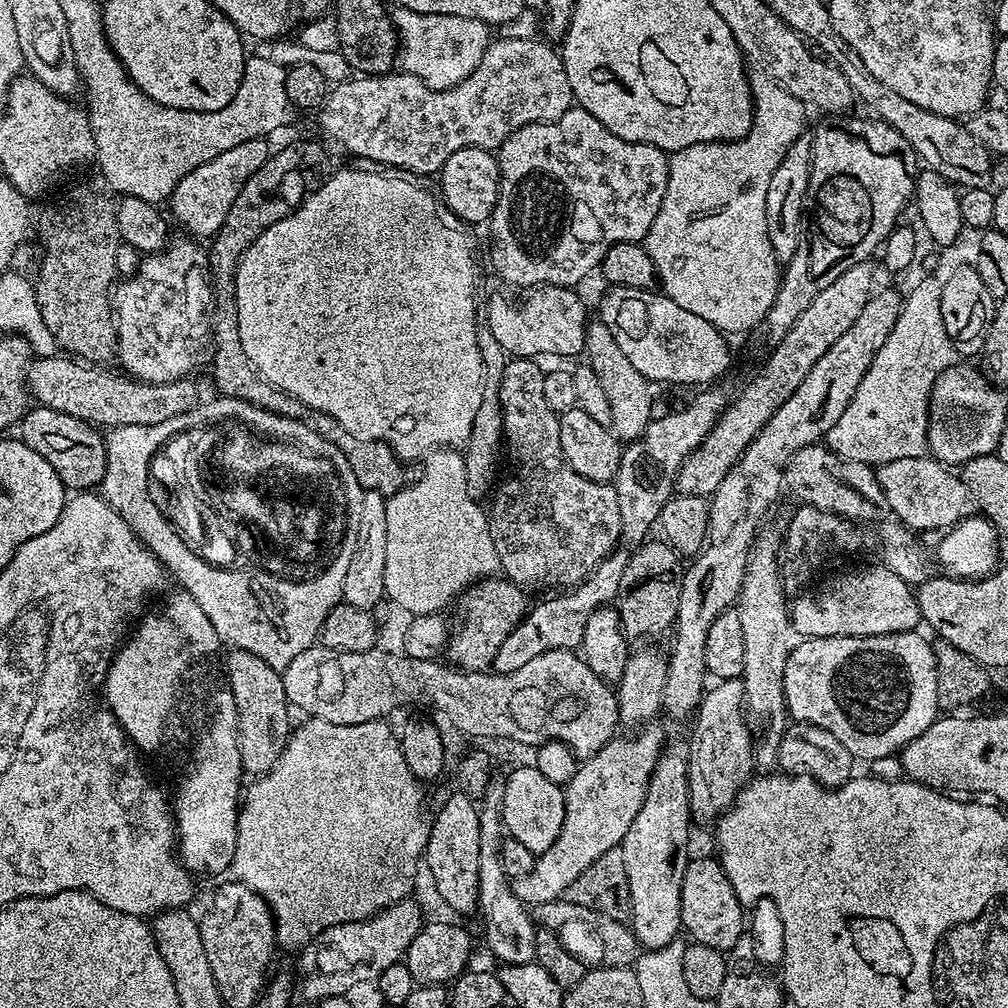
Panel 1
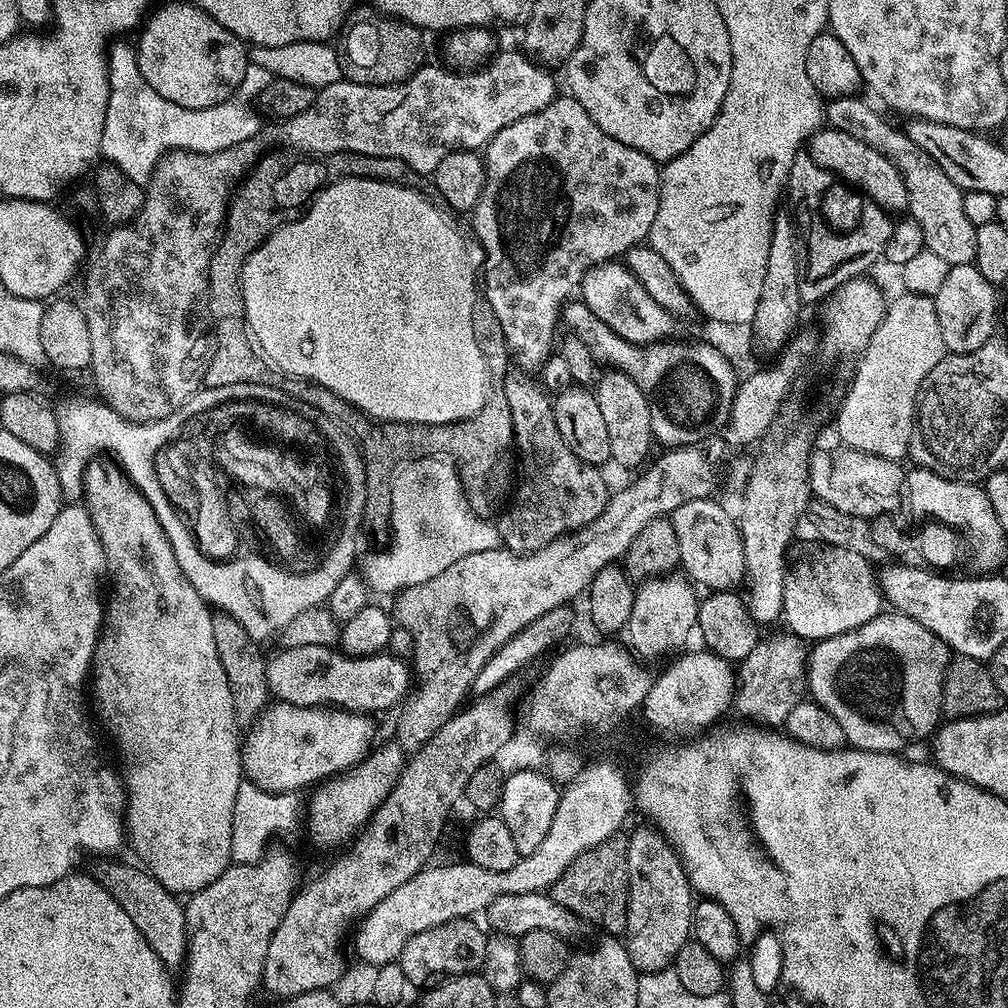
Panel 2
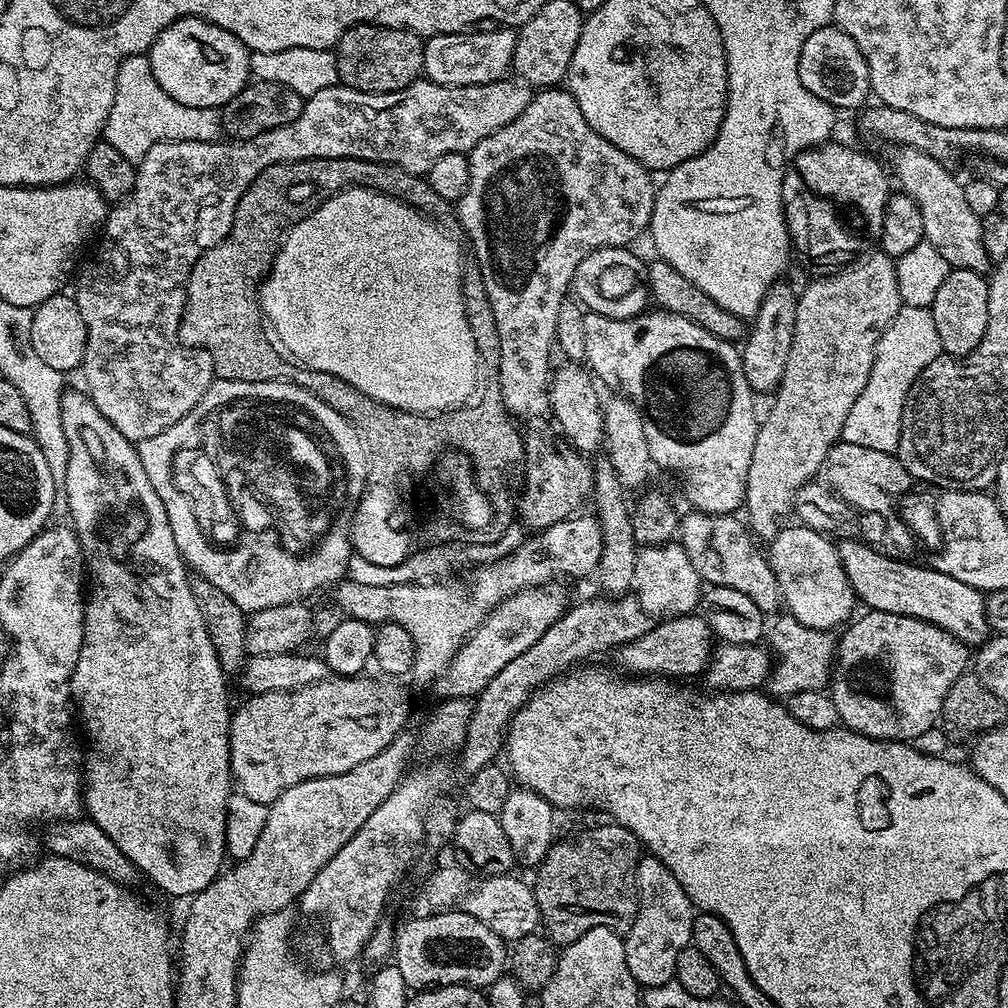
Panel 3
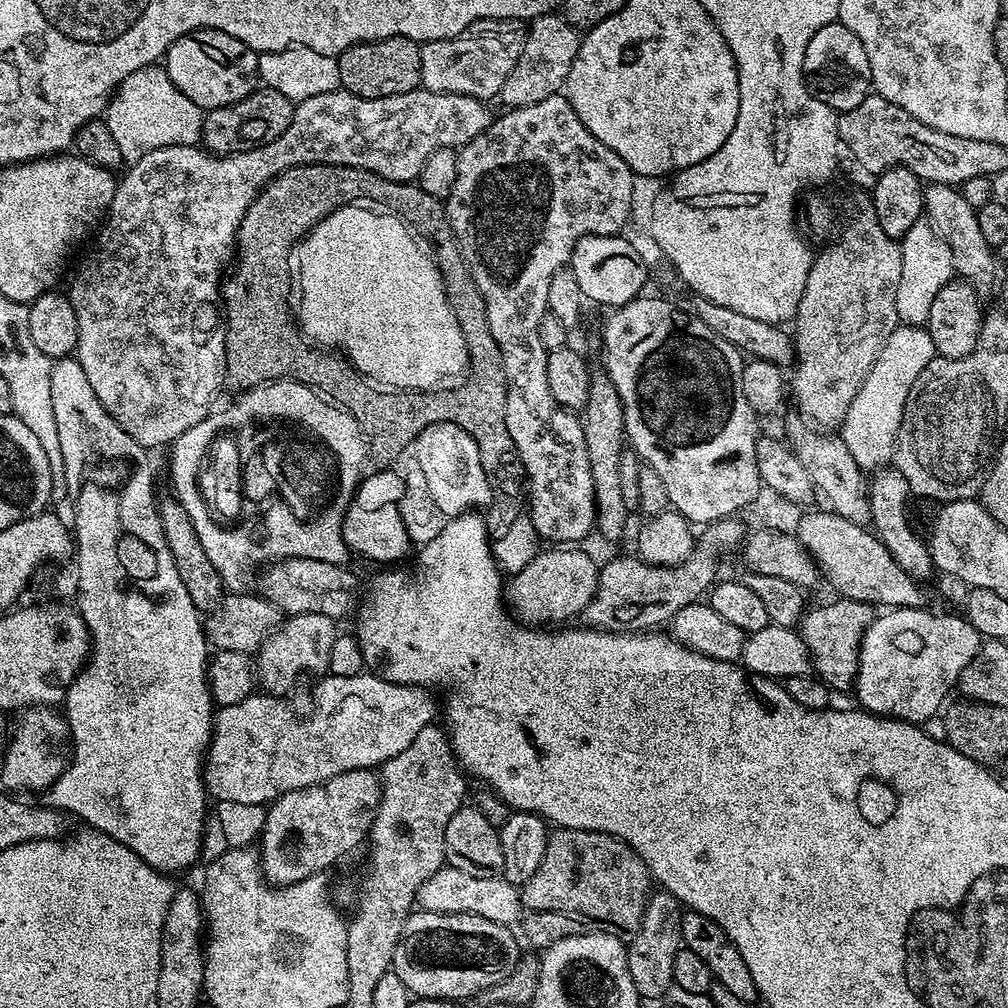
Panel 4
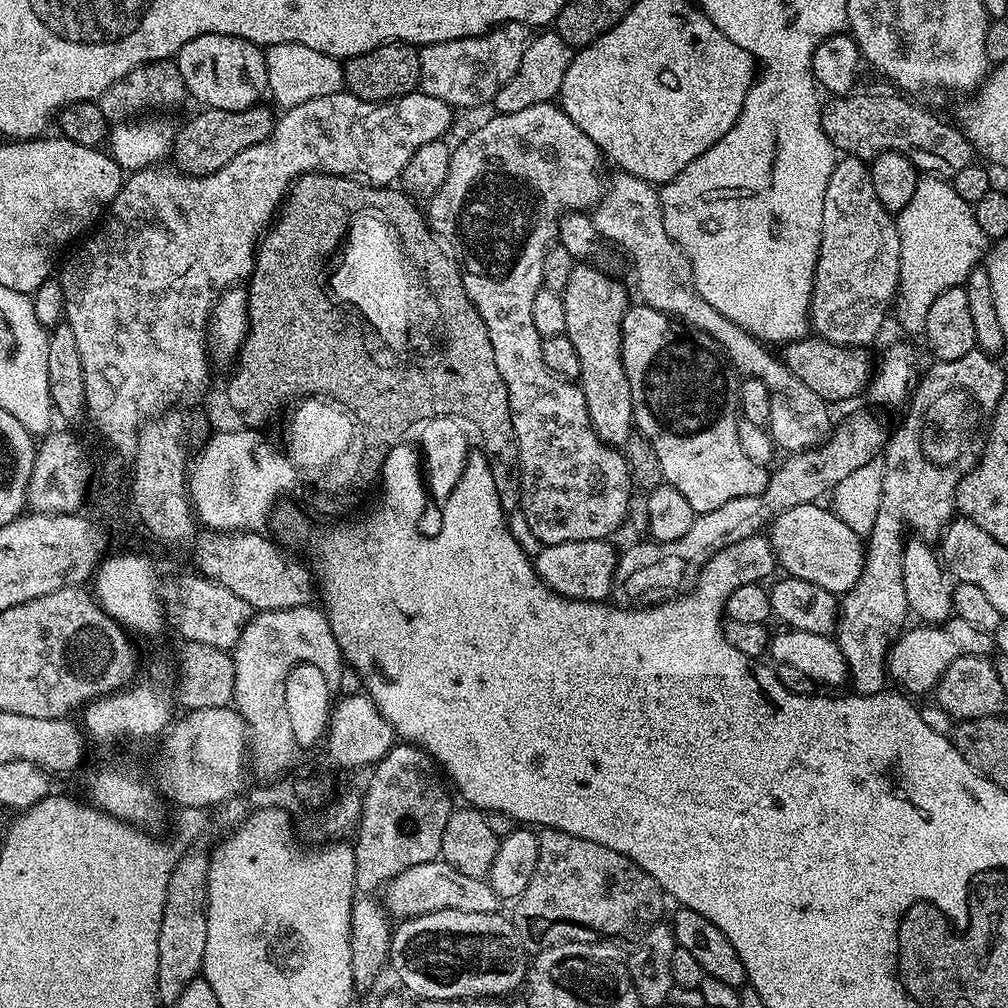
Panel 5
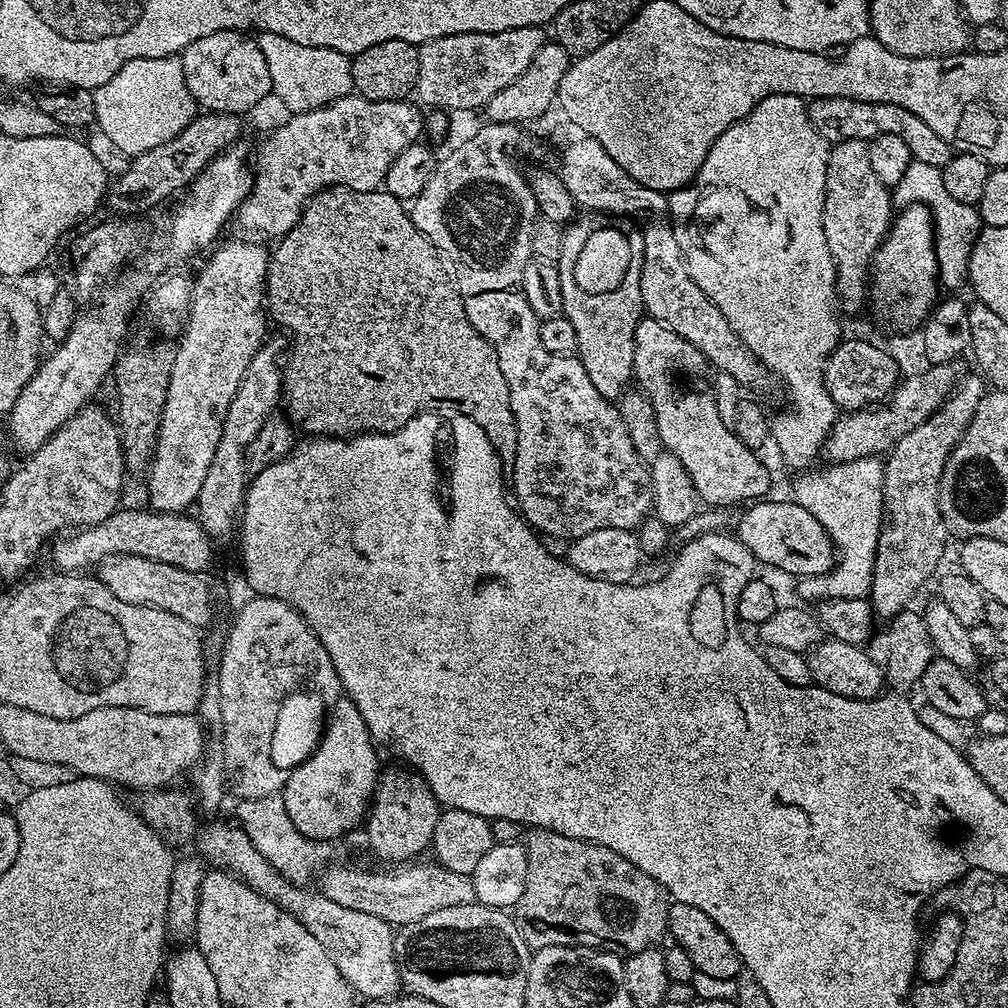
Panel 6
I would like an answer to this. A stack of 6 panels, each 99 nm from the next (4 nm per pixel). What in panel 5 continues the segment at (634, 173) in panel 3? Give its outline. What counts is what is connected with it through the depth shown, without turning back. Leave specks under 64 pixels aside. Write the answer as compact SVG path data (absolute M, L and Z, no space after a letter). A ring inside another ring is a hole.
M552 102L532 105L517 113L496 114L493 117L493 120L486 121L481 128L474 129L460 145L457 143L453 147L450 171L446 173L446 182L442 182L438 194L434 194L426 204L428 227L447 245L456 263L460 265L464 273L466 294L470 298L470 302L474 302L478 314L482 314L482 322L486 322L486 330L490 334L490 346L494 346L494 362L498 362L498 374L502 374L502 382L508 391L516 445L520 451L518 475L522 509L526 521L530 524L530 529L540 539L541 545L582 542L583 540L608 540L620 527L625 527L628 518L628 503L634 493L632 473L628 470L628 459L619 447L603 444L598 438L598 434L592 429L590 414L586 410L586 398L582 394L579 383L569 382L555 376L546 366L546 362L542 362L542 346L540 345L542 338L538 334L538 330L534 330L534 298L544 283L543 259L546 258L548 250L557 243L560 235L560 217L565 212L588 212L594 209L605 193L606 180L605 177L600 177L602 153L594 141L586 138L586 134L582 134L582 130L578 130L578 126L574 126L574 122L570 122L570 118L565 114L563 108Z

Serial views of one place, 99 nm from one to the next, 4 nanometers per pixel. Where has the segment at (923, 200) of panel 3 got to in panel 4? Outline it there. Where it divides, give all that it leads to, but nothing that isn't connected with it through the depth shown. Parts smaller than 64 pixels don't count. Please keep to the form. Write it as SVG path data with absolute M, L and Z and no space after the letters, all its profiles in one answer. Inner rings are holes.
M928 184L924 190L924 211L926 220L932 225L933 231L949 247L953 273L959 279L965 280L976 291L977 296L987 298L996 288L996 256L992 253L995 252L993 245L986 242L982 230L978 226L976 209L968 205L966 198L962 198L959 187L950 184Z

